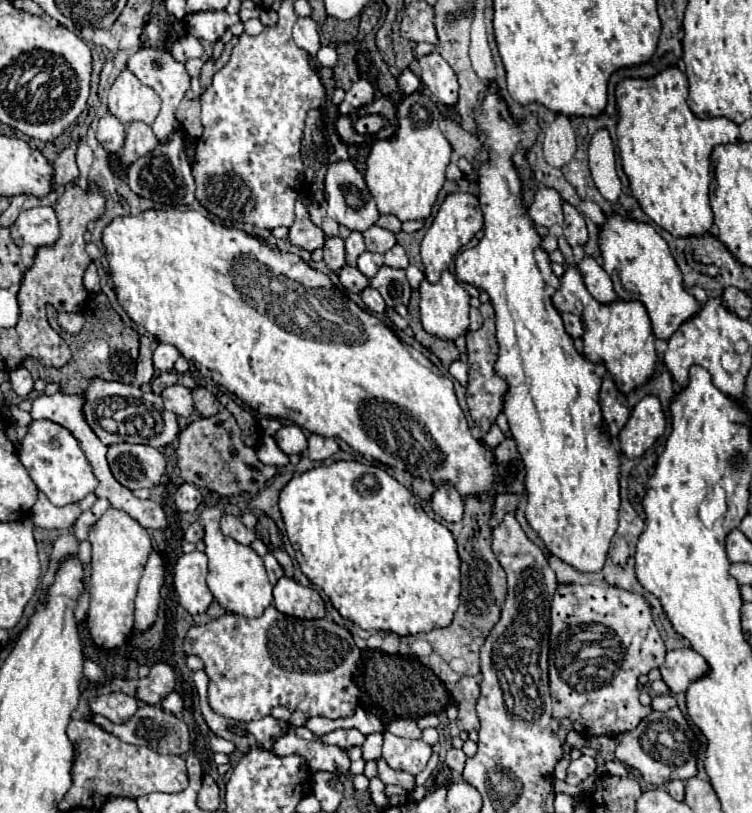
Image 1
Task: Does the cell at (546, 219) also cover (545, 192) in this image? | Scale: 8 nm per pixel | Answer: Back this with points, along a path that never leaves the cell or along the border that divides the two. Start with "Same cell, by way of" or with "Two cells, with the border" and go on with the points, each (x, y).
Same cell, by way of (534, 212)

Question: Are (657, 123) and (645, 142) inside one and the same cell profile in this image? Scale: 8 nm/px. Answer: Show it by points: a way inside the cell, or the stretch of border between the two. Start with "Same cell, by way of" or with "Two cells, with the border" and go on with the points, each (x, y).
Same cell, by way of (644, 141)

